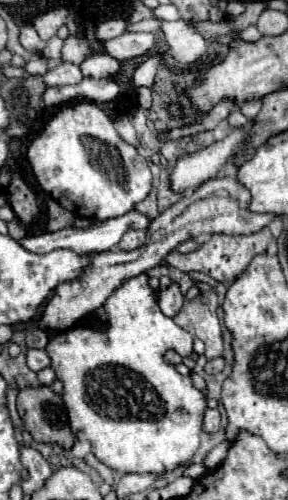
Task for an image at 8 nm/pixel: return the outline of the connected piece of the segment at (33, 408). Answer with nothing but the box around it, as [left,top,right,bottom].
[17,386,75,448]

